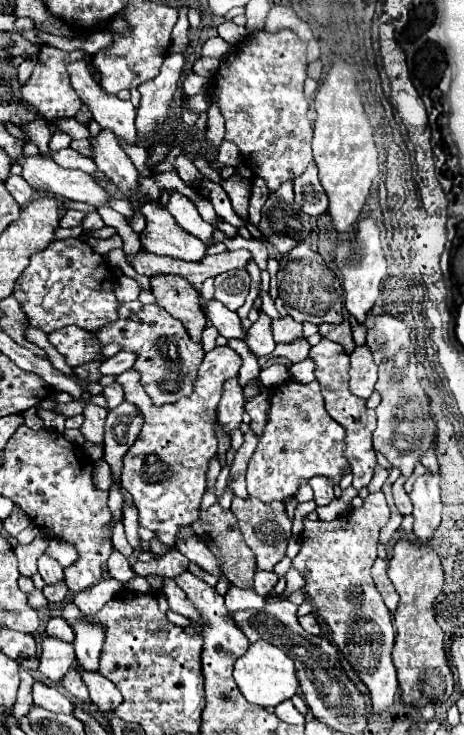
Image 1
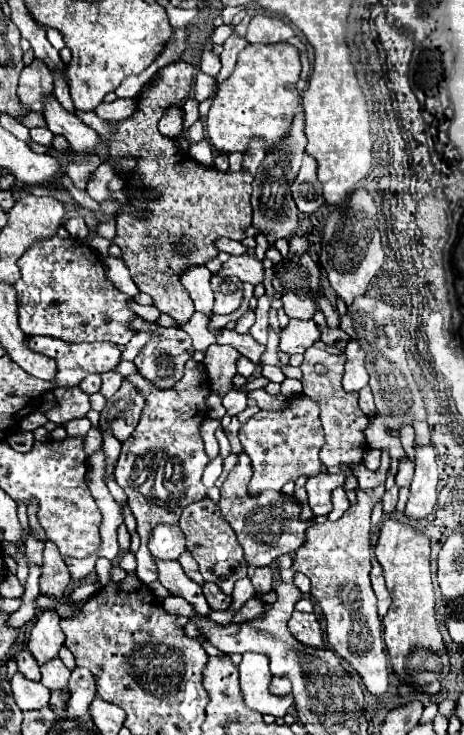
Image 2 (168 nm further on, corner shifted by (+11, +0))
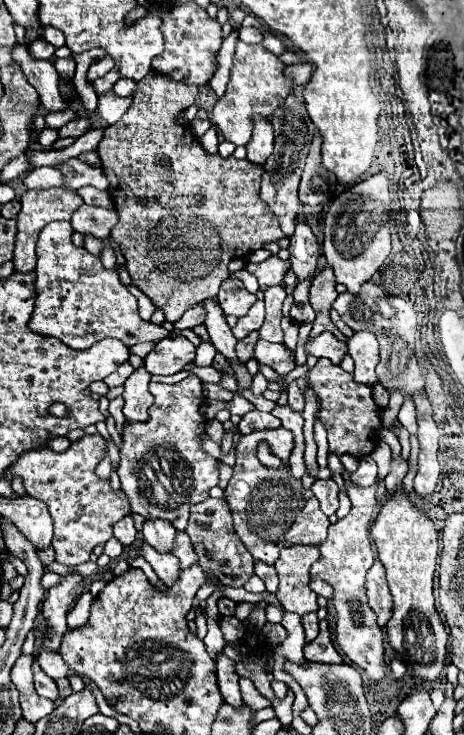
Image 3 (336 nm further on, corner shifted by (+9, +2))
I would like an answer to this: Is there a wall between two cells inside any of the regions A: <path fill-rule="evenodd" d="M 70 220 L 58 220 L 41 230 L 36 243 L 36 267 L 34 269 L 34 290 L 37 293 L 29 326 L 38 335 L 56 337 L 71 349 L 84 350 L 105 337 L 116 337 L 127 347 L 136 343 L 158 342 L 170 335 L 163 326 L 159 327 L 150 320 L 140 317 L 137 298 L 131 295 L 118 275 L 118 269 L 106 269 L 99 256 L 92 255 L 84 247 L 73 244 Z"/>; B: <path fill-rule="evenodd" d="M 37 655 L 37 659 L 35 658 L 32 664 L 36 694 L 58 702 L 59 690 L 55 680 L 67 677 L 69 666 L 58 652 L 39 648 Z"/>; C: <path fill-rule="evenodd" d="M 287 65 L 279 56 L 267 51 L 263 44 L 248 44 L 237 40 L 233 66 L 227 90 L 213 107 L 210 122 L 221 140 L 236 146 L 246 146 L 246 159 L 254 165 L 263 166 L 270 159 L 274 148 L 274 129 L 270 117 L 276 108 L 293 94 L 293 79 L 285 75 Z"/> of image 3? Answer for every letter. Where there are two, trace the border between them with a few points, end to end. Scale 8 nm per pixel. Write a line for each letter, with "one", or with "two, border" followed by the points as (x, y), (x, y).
A: one
B: two, border (37, 659), (40, 668), (54, 680)
C: two, border (269, 120), (261, 115), (256, 115), (253, 118), (252, 133), (246, 145)

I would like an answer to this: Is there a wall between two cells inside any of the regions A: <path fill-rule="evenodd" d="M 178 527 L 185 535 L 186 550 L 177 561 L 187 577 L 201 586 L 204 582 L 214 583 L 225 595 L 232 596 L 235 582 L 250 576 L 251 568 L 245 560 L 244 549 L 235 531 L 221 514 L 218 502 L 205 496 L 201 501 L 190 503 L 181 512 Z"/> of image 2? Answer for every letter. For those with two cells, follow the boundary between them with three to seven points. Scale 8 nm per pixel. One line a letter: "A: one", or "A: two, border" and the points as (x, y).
A: two, border (186, 550), (196, 562), (204, 581)

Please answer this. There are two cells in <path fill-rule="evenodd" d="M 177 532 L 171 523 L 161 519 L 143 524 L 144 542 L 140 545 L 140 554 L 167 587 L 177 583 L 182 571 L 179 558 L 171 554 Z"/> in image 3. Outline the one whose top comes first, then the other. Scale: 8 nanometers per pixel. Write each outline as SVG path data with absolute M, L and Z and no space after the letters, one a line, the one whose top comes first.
M161 519L145 521L142 530L144 543L151 545L161 554L171 553L177 532L171 523Z
M144 542L140 545L140 554L167 587L177 583L182 567L179 558L175 554L161 554Z

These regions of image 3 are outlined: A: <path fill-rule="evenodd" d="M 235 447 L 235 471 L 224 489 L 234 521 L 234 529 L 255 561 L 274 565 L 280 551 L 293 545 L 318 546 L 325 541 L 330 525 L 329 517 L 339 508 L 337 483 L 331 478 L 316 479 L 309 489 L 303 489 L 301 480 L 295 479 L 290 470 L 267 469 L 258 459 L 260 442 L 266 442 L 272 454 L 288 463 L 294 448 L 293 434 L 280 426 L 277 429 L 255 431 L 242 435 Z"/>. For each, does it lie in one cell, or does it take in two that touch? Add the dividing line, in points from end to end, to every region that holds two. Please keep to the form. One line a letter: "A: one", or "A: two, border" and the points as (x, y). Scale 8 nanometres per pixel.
A: two, border (310, 490), (318, 501), (319, 508), (328, 517)

